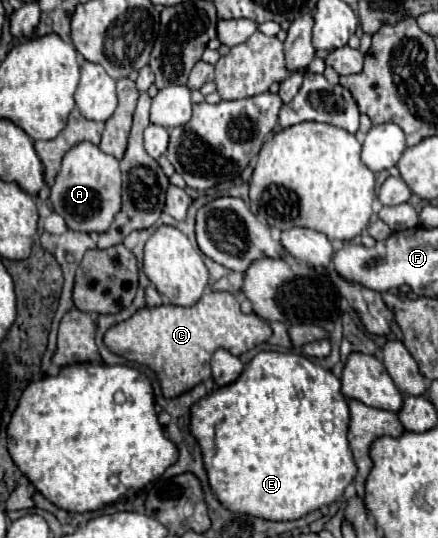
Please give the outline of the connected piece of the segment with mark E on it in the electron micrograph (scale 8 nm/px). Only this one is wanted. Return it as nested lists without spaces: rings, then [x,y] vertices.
[[[261,351],[257,353],[251,363],[247,365],[245,373],[231,385],[221,387],[217,391],[213,391],[211,395],[207,395],[205,399],[199,399],[193,407],[191,407],[191,433],[193,437],[199,441],[201,453],[203,453],[203,463],[207,469],[207,475],[211,471],[211,489],[217,495],[217,499],[235,513],[245,513],[245,515],[255,515],[261,519],[271,519],[271,521],[295,521],[305,517],[311,511],[317,511],[323,505],[331,505],[333,501],[337,501],[345,487],[349,483],[353,483],[355,475],[357,475],[357,467],[347,443],[347,431],[349,431],[349,403],[341,393],[341,381],[327,369],[323,369],[321,365],[309,361],[303,355],[295,355],[295,353],[279,353],[279,351]]]

